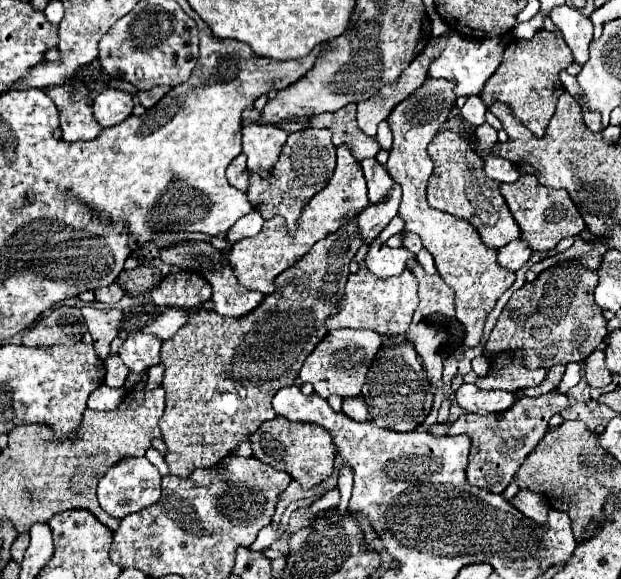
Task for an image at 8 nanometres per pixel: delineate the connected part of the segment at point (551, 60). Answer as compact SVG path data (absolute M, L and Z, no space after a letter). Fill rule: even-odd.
M548 30L538 32L532 40L512 40L504 50L502 64L484 86L484 92L480 94L480 98L484 100L486 106L492 102L506 102L536 138L544 138L548 122L556 108L556 100L564 92L564 86L558 80L558 74L572 60L574 60L572 50L564 42L564 38L554 36Z

